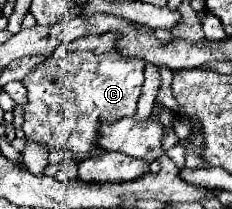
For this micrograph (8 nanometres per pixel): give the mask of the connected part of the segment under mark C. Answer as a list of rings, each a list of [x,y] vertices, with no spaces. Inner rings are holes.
[[[87,35],[55,47],[55,51],[21,81],[27,89],[27,103],[23,105],[25,137],[45,143],[49,149],[65,147],[79,157],[93,155],[99,147],[99,127],[103,123],[115,123],[123,117],[135,115],[143,85],[143,69],[143,59],[123,59],[119,55],[117,35]]]

